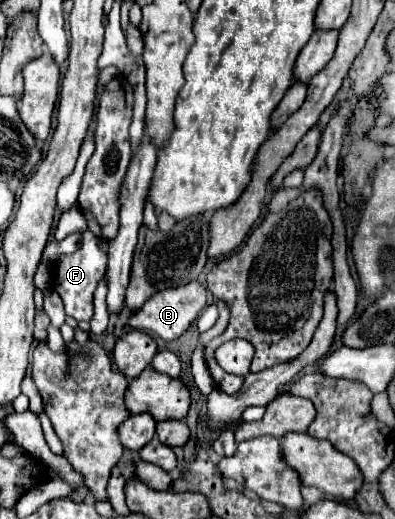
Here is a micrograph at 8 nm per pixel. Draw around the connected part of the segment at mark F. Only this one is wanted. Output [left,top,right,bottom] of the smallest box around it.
[51,230,108,321]

